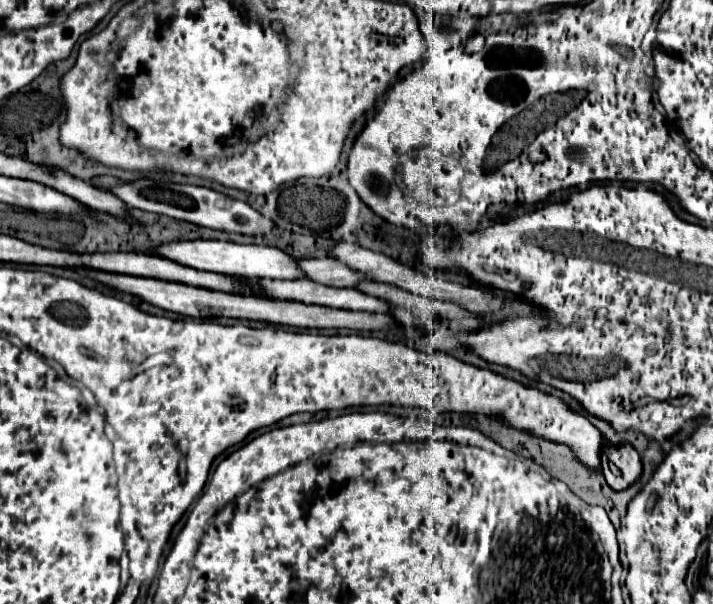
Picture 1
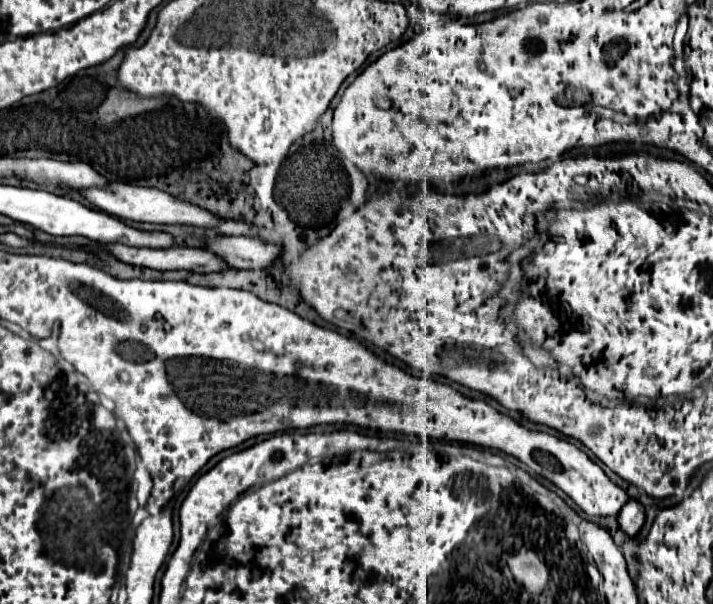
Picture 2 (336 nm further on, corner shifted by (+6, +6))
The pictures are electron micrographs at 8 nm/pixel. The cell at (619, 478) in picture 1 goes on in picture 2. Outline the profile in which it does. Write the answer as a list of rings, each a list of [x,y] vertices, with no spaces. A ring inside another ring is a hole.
[[[630,498],[630,502],[626,502],[618,514],[618,524],[628,536],[636,536],[644,524],[644,506],[638,500]]]

